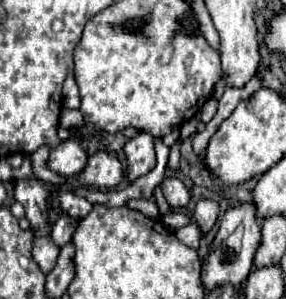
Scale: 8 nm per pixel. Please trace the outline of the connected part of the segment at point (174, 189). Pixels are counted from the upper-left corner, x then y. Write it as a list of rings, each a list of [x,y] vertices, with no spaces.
[[[165,177],[163,183],[161,183],[161,191],[167,199],[167,203],[173,207],[173,209],[181,209],[181,207],[187,207],[189,203],[189,191],[187,187],[175,179],[175,177]]]

